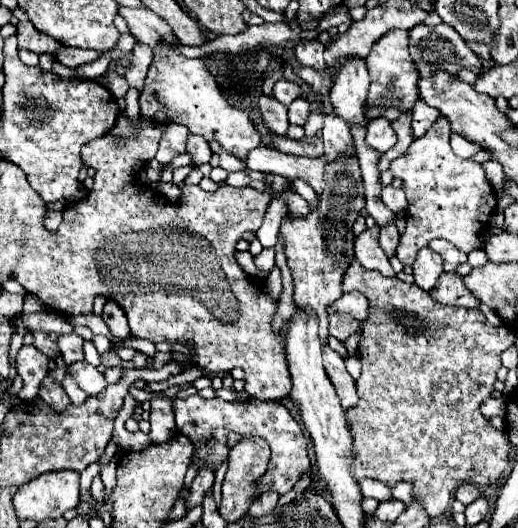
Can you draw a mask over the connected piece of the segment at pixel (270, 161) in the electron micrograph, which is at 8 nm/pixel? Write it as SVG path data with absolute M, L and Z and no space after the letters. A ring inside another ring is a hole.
M257 147L247 153L245 165L251 171L277 173L287 179L303 179L315 189L317 195L321 195L325 187L325 159L295 157L285 155L273 147Z

